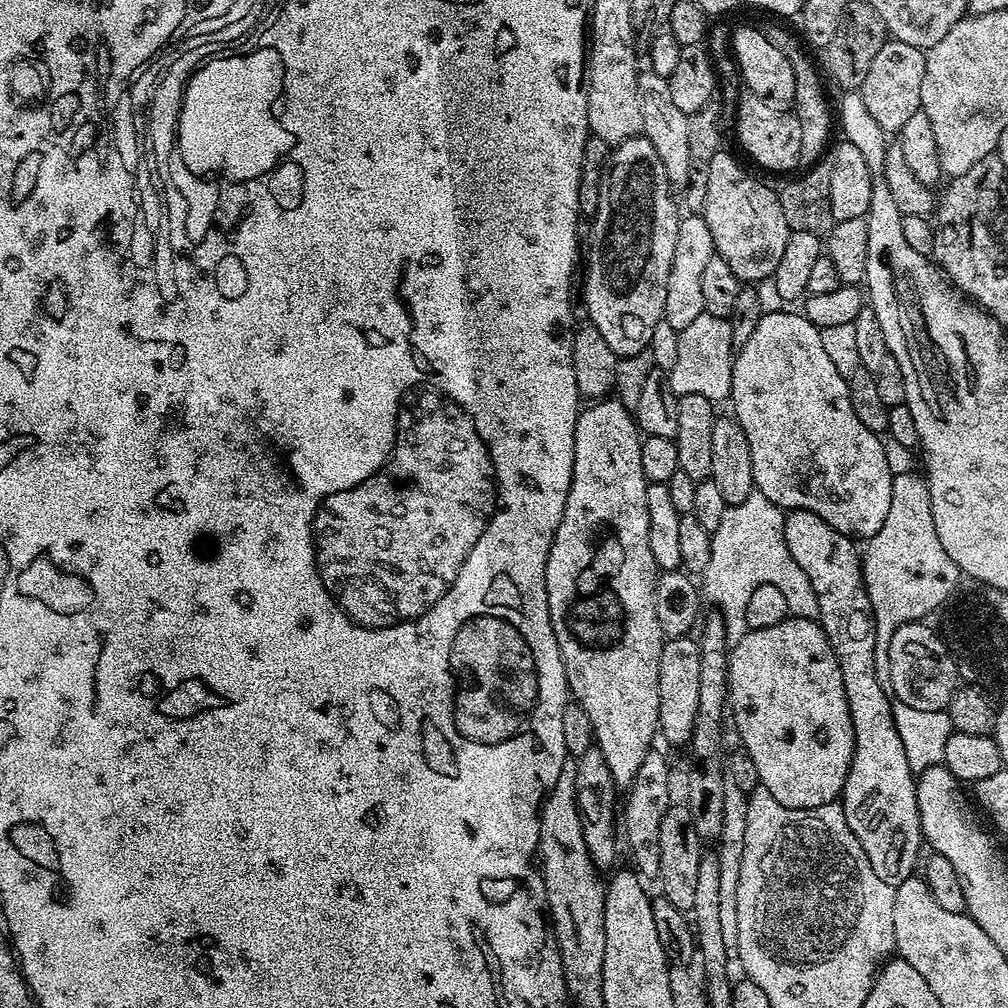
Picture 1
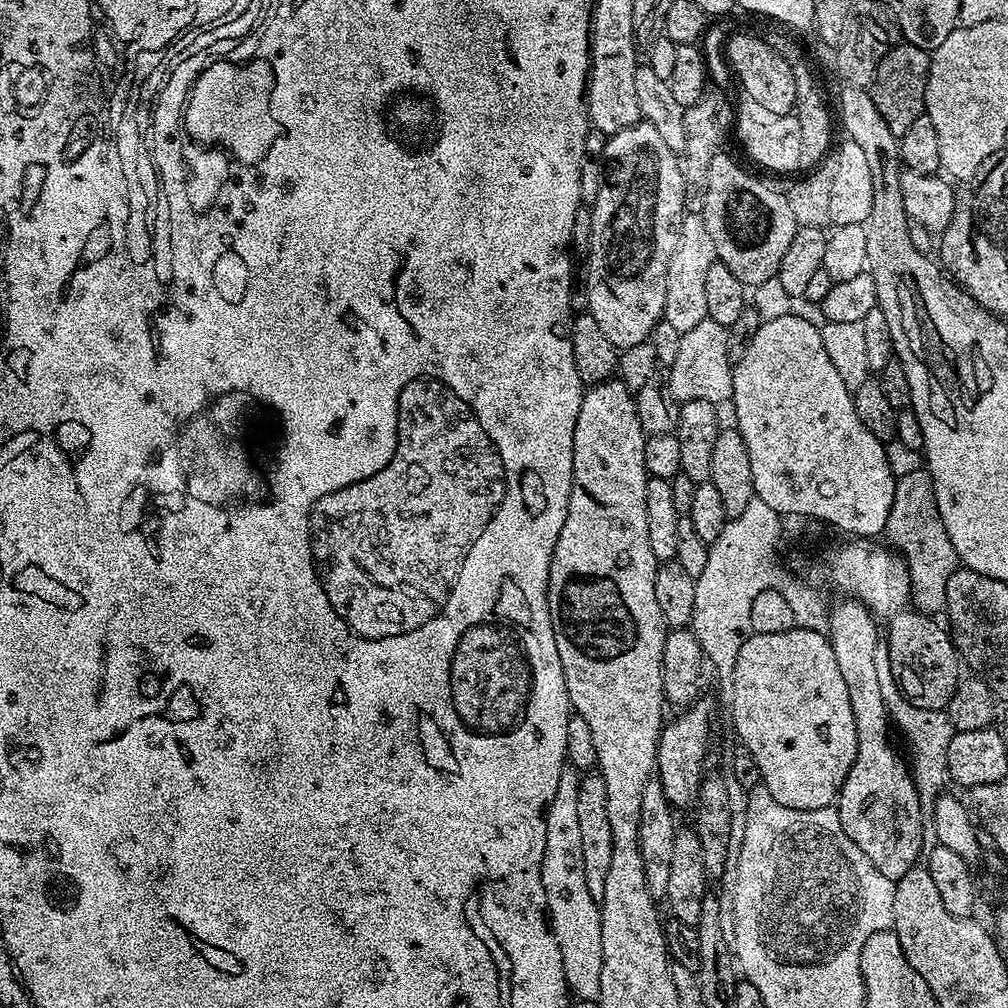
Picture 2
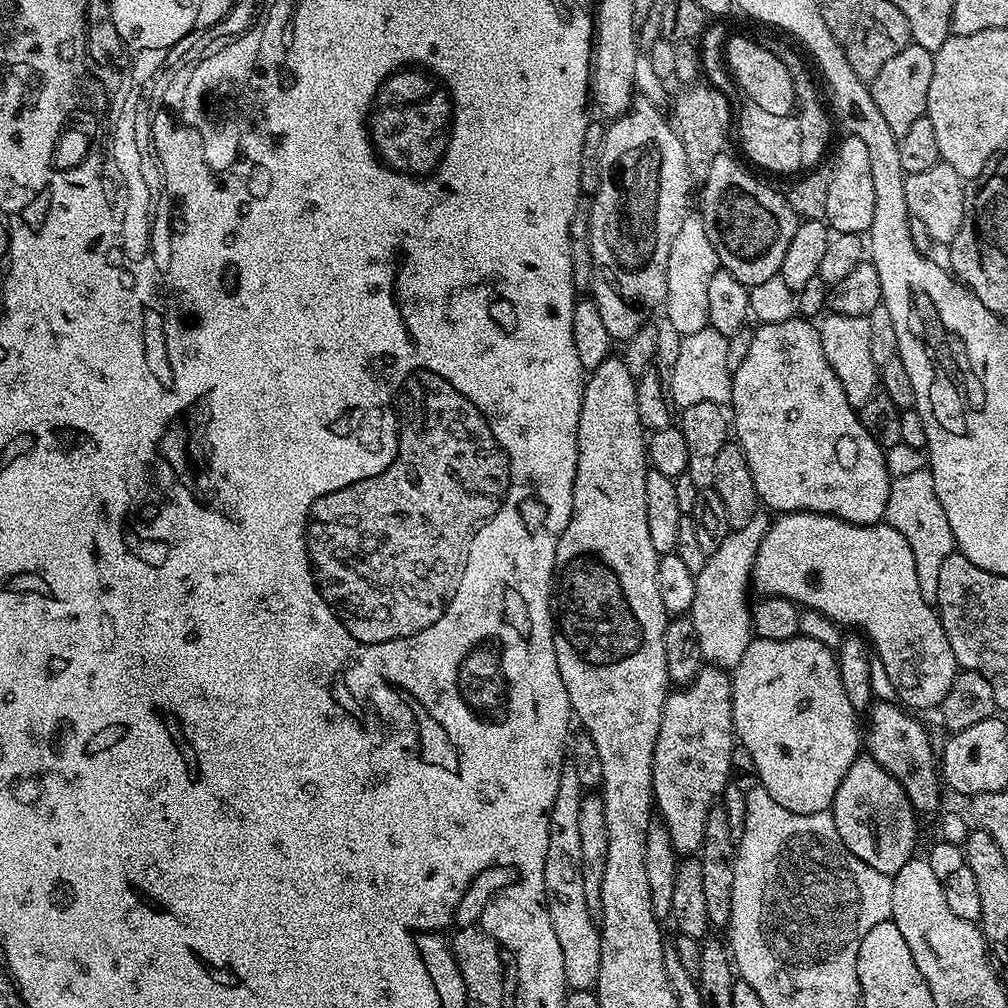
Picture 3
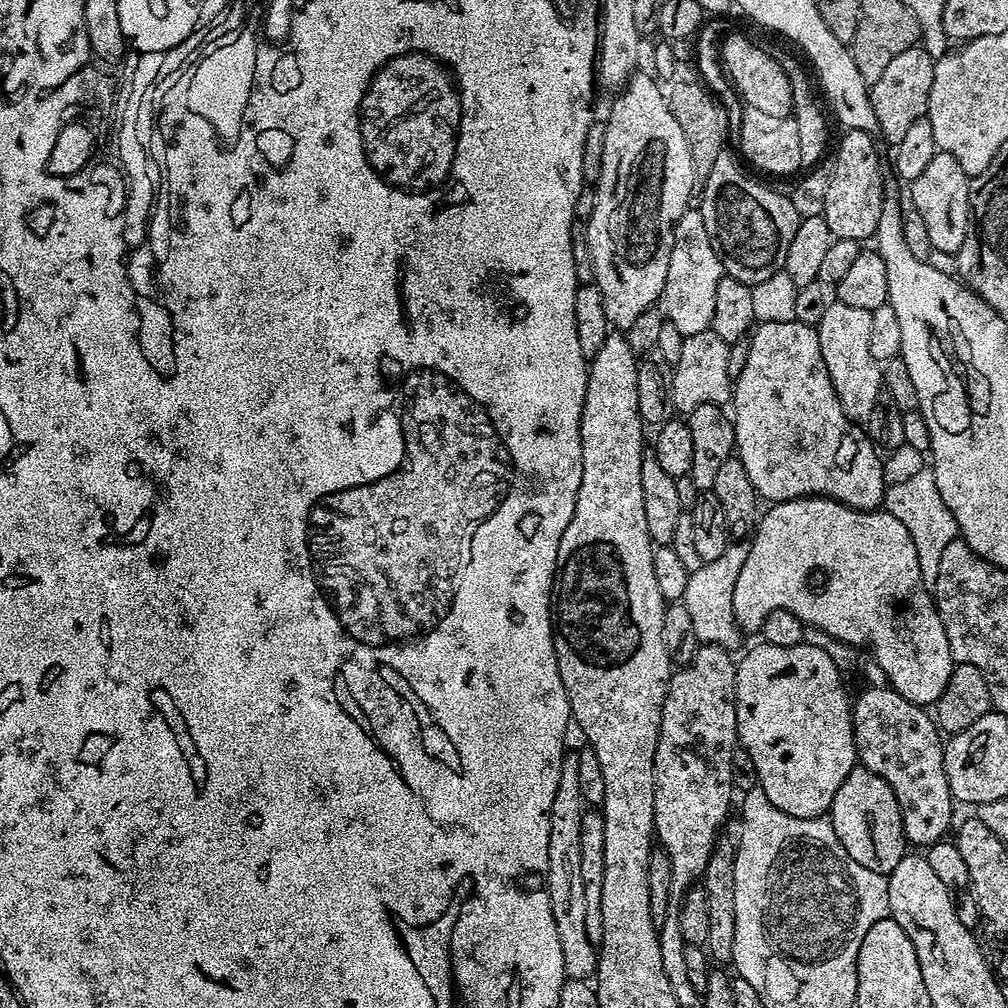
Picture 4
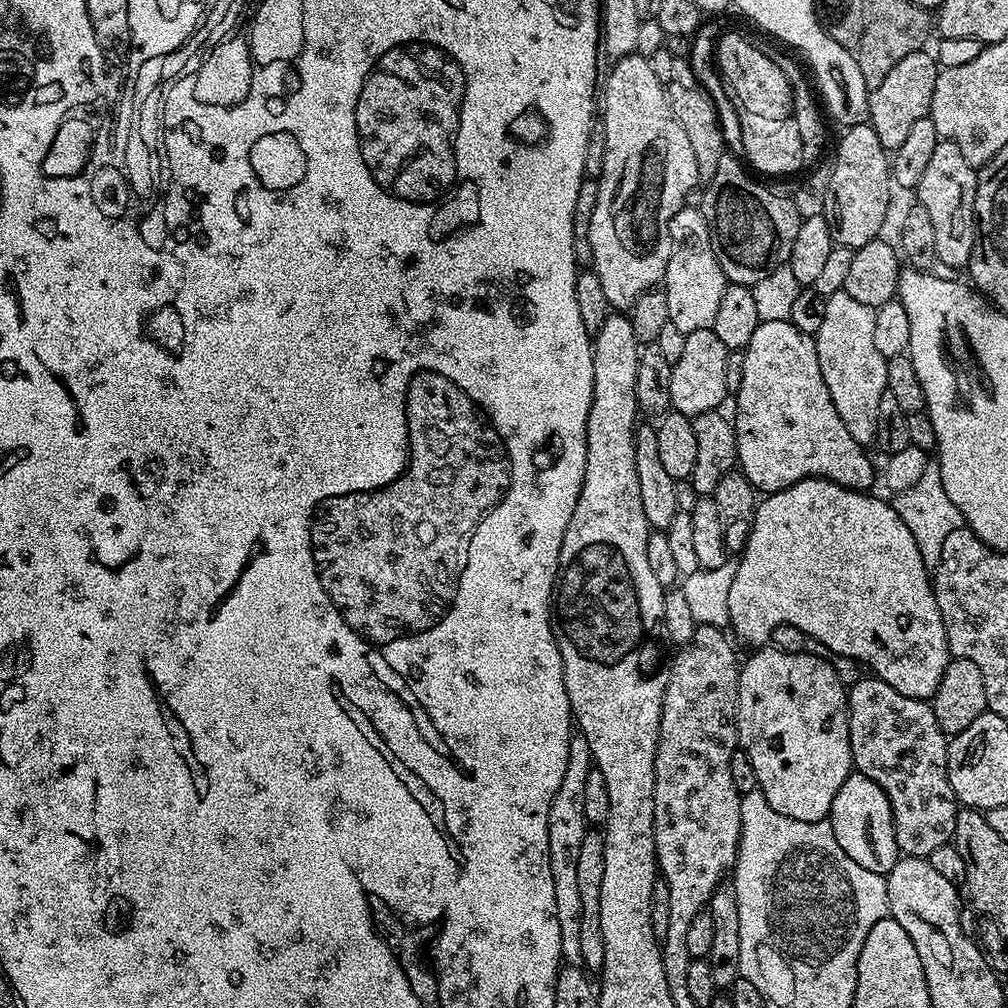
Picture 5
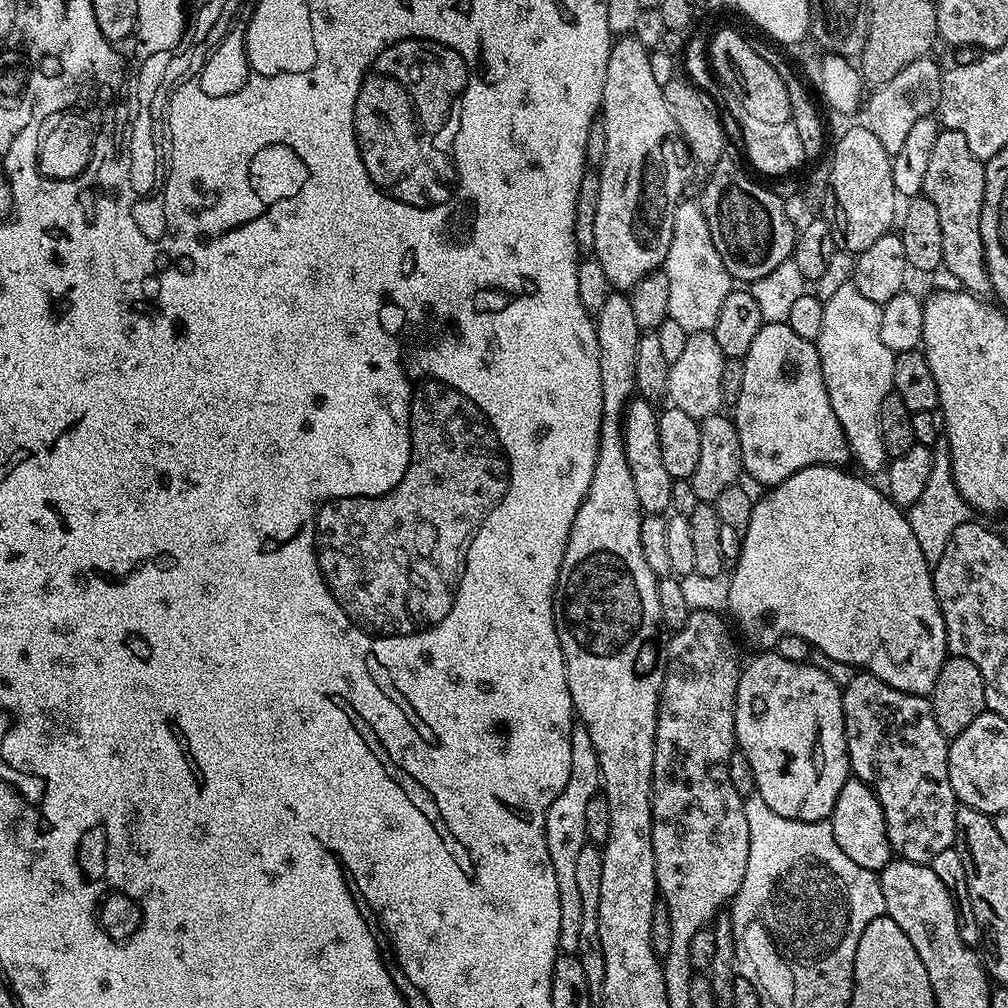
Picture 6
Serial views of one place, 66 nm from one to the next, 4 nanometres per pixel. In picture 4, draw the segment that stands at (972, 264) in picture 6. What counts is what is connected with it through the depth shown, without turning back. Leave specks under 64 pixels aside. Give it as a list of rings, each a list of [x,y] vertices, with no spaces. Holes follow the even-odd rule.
[[[937,150],[934,159],[927,164],[925,172],[910,181],[910,188],[912,188],[911,207],[916,208],[926,222],[933,253],[955,254],[962,246],[962,242],[966,242],[972,219],[970,210],[972,186],[962,166],[958,166],[958,158]]]

